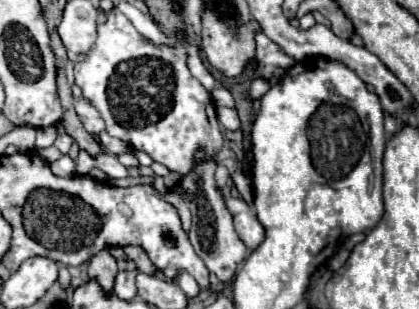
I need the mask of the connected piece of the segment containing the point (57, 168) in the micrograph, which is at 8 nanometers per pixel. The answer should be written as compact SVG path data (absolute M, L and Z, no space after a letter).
M65 155L51 163L51 171L59 177L71 177L71 175L75 175L75 161L69 155Z

